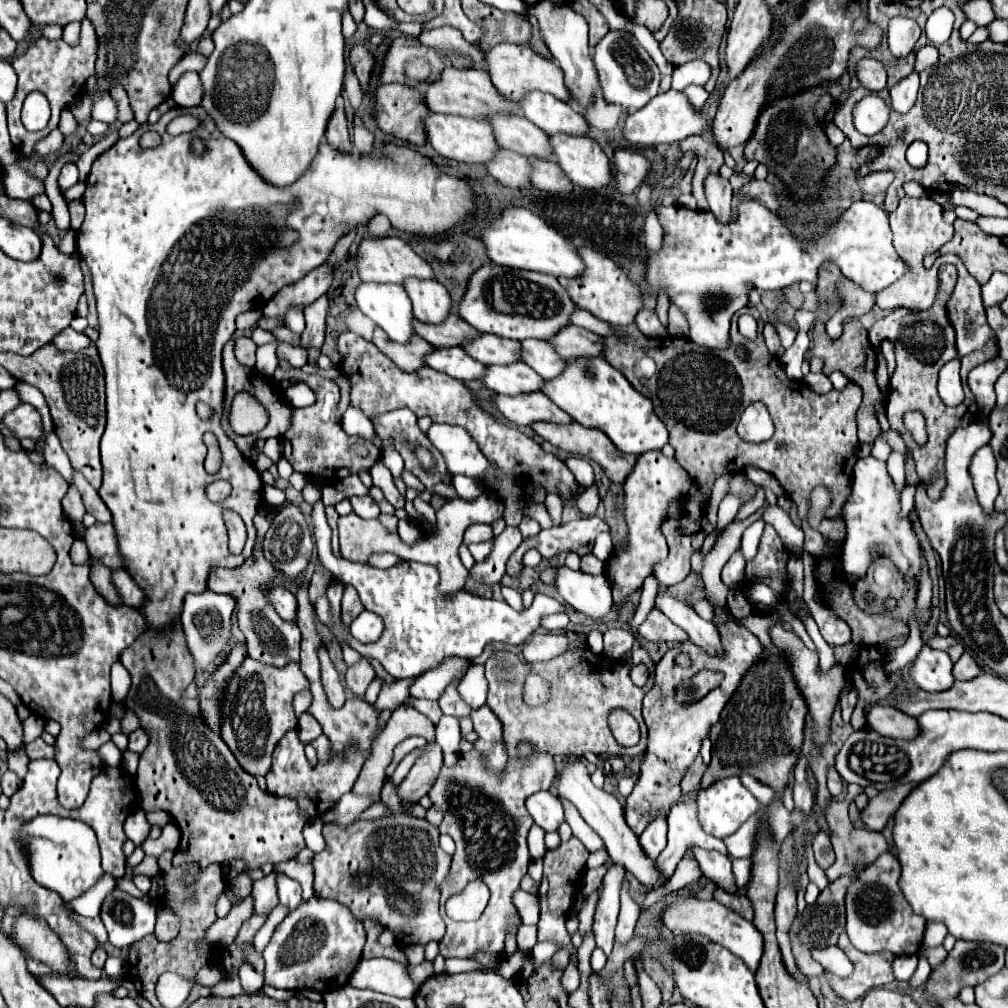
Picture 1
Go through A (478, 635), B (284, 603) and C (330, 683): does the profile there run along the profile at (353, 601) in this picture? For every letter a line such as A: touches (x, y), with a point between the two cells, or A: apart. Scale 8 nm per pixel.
A: touches (357, 592)
B: apart
C: apart

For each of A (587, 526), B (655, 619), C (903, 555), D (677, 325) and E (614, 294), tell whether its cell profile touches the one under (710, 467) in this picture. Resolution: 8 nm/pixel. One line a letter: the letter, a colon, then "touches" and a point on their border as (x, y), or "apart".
A: apart
B: apart
C: touches (852, 478)
D: touches (677, 337)
E: touches (623, 326)

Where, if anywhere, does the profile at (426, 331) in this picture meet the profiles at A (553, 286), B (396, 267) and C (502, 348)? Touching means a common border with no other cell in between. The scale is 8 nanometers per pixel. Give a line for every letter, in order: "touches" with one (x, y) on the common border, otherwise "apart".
A: touches (469, 324)
B: apart
C: touches (471, 339)

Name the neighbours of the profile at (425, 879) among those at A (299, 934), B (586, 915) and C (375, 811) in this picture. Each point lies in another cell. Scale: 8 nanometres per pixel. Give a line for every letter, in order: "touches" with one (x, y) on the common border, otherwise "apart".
A: touches (342, 905)
B: apart
C: touches (374, 819)

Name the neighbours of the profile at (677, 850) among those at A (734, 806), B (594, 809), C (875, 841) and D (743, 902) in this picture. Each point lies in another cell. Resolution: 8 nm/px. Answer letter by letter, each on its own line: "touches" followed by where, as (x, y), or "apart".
A: touches (700, 824)
B: touches (659, 871)
C: apart
D: apart

